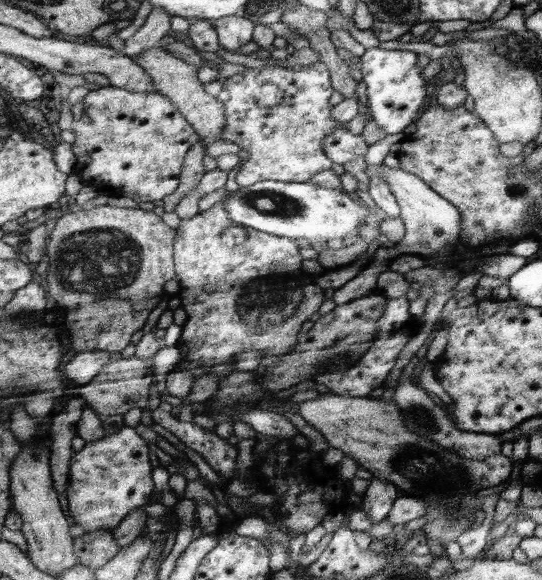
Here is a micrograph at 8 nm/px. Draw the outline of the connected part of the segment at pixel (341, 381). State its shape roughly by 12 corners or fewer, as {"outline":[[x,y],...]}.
{"outline":[[387,297],[378,337],[355,367],[318,375],[333,394],[369,397],[423,319]]}

